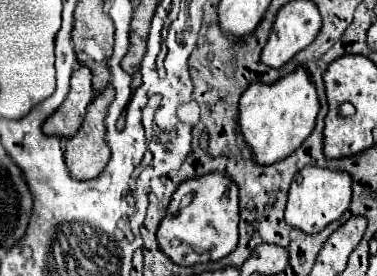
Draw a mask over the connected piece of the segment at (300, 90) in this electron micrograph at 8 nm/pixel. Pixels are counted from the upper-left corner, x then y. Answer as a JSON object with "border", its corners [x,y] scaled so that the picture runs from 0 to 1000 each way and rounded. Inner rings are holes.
{"border":[[[801,243],[721,308],[668,301],[631,366],[631,460],[647,511],[668,540],[674,583],[684,598],[721,598],[780,554],[828,482],[844,395],[849,373],[833,301]]]}

